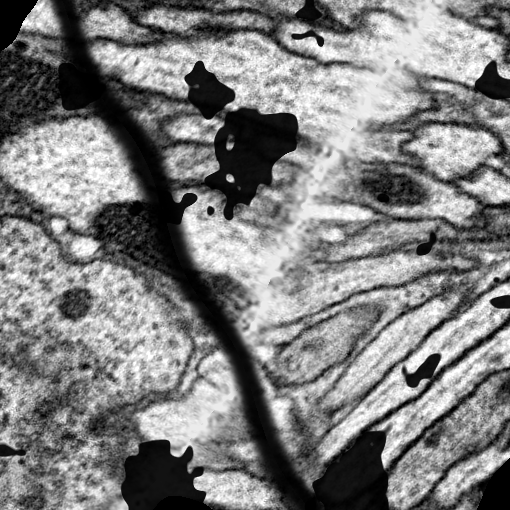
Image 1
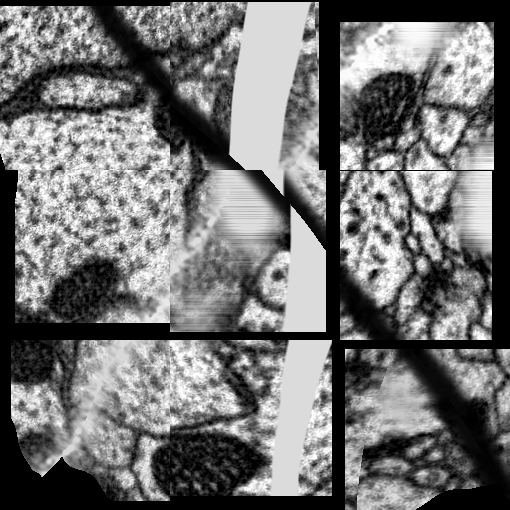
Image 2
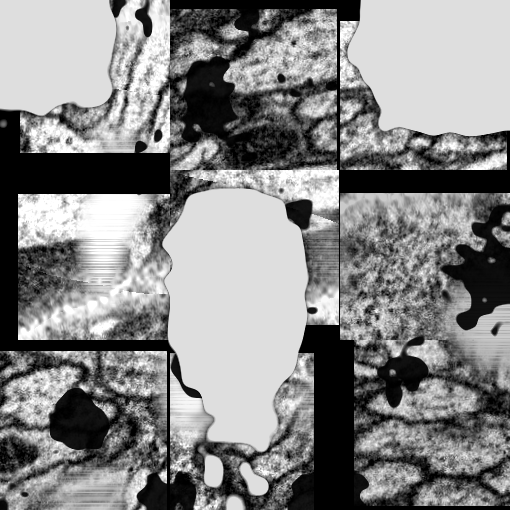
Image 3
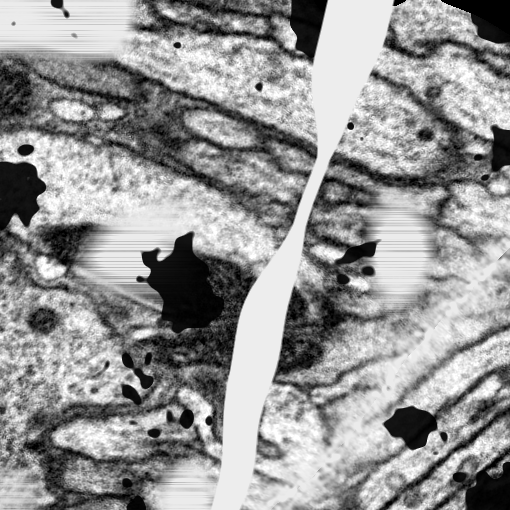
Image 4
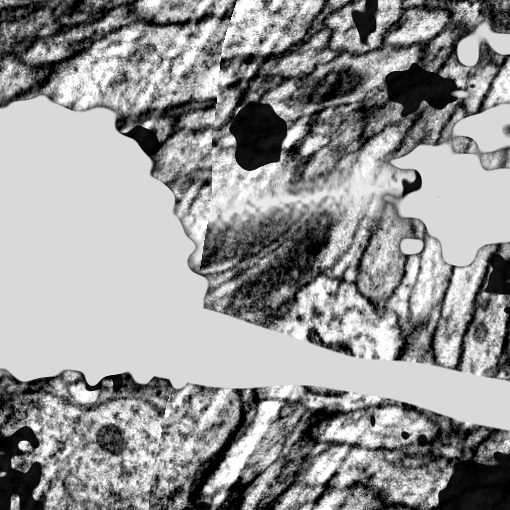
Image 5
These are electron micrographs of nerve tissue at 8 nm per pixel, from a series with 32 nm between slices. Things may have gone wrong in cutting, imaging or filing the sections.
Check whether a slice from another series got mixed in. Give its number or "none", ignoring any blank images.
2

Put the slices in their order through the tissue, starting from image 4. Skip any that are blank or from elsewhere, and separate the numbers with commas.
4, 5, 3, 1

